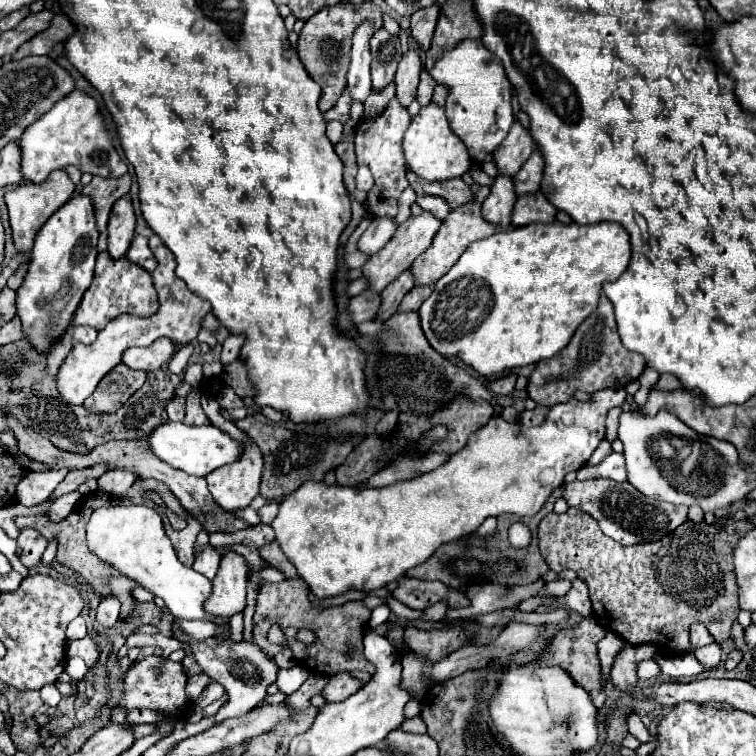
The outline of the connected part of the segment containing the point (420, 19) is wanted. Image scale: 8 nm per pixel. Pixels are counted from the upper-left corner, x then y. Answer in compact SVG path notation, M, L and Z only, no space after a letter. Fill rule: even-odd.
M438 4L426 6L426 10L418 10L412 14L410 32L420 42L424 50L430 48L430 38L434 36L434 26L438 24Z

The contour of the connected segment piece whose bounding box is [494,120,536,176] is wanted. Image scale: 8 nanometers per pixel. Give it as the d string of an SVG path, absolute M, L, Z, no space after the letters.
M516 120L502 146L494 152L494 162L498 164L500 174L514 176L522 168L522 164L530 158L534 148L536 142L530 134L530 128L524 128L522 122Z

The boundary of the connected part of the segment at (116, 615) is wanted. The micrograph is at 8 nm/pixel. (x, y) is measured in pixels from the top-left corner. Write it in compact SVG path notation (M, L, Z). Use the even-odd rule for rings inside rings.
M114 596L104 598L104 600L98 604L98 608L96 608L96 622L98 622L102 628L110 630L110 628L116 626L118 620L120 620L120 602L118 602Z

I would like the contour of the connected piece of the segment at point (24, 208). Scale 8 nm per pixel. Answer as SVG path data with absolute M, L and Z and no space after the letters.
M64 170L52 172L42 184L24 184L24 186L18 186L18 188L6 192L6 206L8 206L8 216L10 216L12 238L14 238L14 246L20 254L26 254L26 256L30 254L38 230L60 206L64 206L70 200L72 192L74 192L74 184Z

